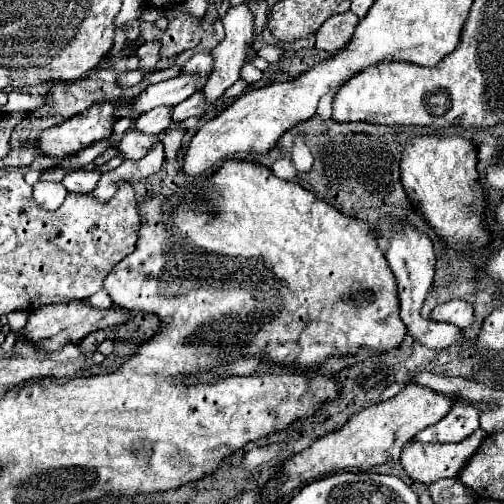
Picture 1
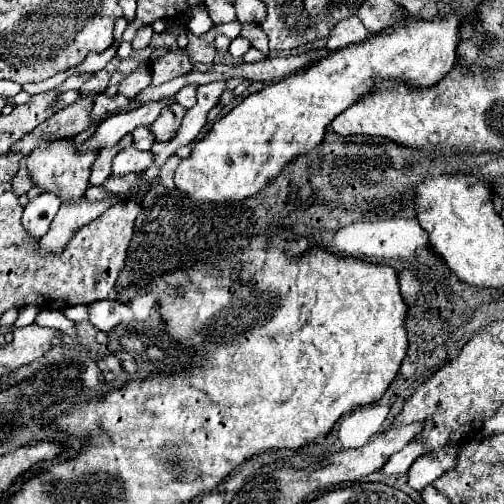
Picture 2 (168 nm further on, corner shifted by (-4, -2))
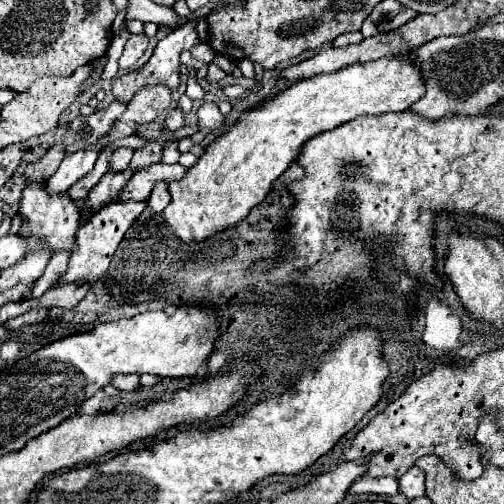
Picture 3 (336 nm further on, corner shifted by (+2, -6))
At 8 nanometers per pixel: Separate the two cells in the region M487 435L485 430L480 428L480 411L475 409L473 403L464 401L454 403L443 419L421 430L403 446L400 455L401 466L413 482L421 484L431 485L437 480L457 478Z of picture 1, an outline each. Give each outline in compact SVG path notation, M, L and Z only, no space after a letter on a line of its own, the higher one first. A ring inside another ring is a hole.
M471 402L454 403L443 419L421 430L413 441L423 443L456 443L465 440L480 427L480 411Z
M479 427L472 436L456 443L423 443L412 439L403 446L400 455L401 466L413 482L421 482L421 484L431 485L437 480L457 478L457 475L466 466L471 455L480 448L480 443L483 443L483 439L487 435L485 430Z

